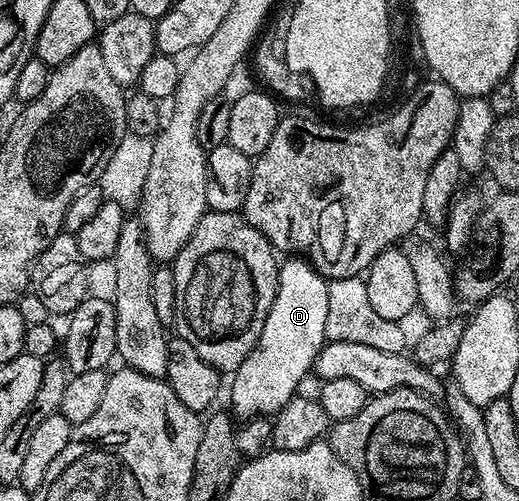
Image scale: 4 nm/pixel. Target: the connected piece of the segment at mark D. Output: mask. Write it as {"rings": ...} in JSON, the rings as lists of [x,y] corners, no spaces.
{"rings":[[[288,258],[288,261],[283,261],[280,264],[280,273],[278,274],[278,286],[276,287],[276,297],[270,306],[270,314],[266,314],[266,326],[262,326],[262,334],[258,338],[258,342],[254,346],[254,350],[250,350],[250,354],[246,354],[246,362],[242,362],[242,366],[238,366],[236,372],[231,373],[230,380],[232,380],[232,408],[231,411],[240,418],[251,418],[253,416],[267,416],[269,418],[275,417],[276,413],[282,410],[282,406],[286,406],[286,402],[290,402],[293,396],[301,391],[300,383],[307,378],[308,372],[313,371],[316,355],[323,350],[326,337],[324,331],[326,330],[326,309],[330,307],[330,298],[328,297],[328,281],[324,277],[319,276],[315,270],[312,269],[311,264],[303,258]]]}

